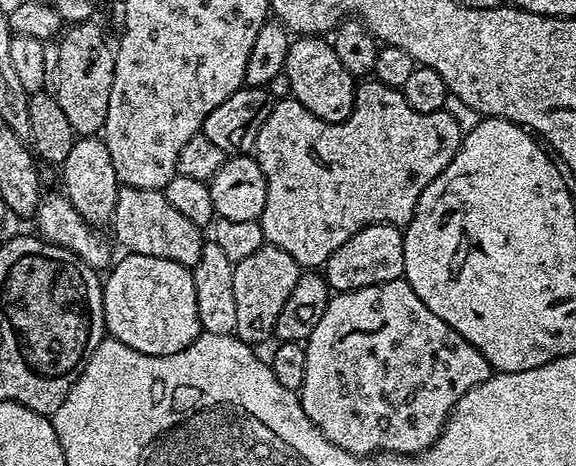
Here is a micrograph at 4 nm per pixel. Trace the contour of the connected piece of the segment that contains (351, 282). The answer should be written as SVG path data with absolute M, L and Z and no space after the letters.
M371 224L346 238L322 269L333 293L353 292L366 286L401 279L404 275L404 233L394 224Z

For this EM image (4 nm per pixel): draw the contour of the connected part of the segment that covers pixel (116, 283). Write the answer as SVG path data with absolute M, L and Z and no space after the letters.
M124 254L111 265L110 271L103 277L104 285L104 326L107 335L111 339L122 342L126 346L130 346L130 350L138 350L142 354L150 354L151 356L169 356L170 354L178 354L178 350L186 350L186 346L190 346L199 338L201 334L200 319L198 318L198 298L194 294L194 278L190 269L182 266L178 262L170 262L166 258L150 258L146 254Z

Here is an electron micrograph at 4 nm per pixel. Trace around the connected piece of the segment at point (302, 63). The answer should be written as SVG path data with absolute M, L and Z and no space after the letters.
M302 36L293 39L288 45L284 63L286 78L290 78L291 99L296 100L310 114L322 118L331 124L350 118L356 101L357 81L348 73L346 66L338 62L331 43L319 36Z

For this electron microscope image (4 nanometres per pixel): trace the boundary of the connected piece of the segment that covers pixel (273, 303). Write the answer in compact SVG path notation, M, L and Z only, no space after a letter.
M265 243L263 248L254 250L250 258L242 258L234 264L234 303L236 310L235 335L242 342L260 346L267 336L276 331L278 314L282 314L282 306L286 306L286 298L290 298L290 290L294 290L294 282L302 275L300 265L286 254L286 250Z

